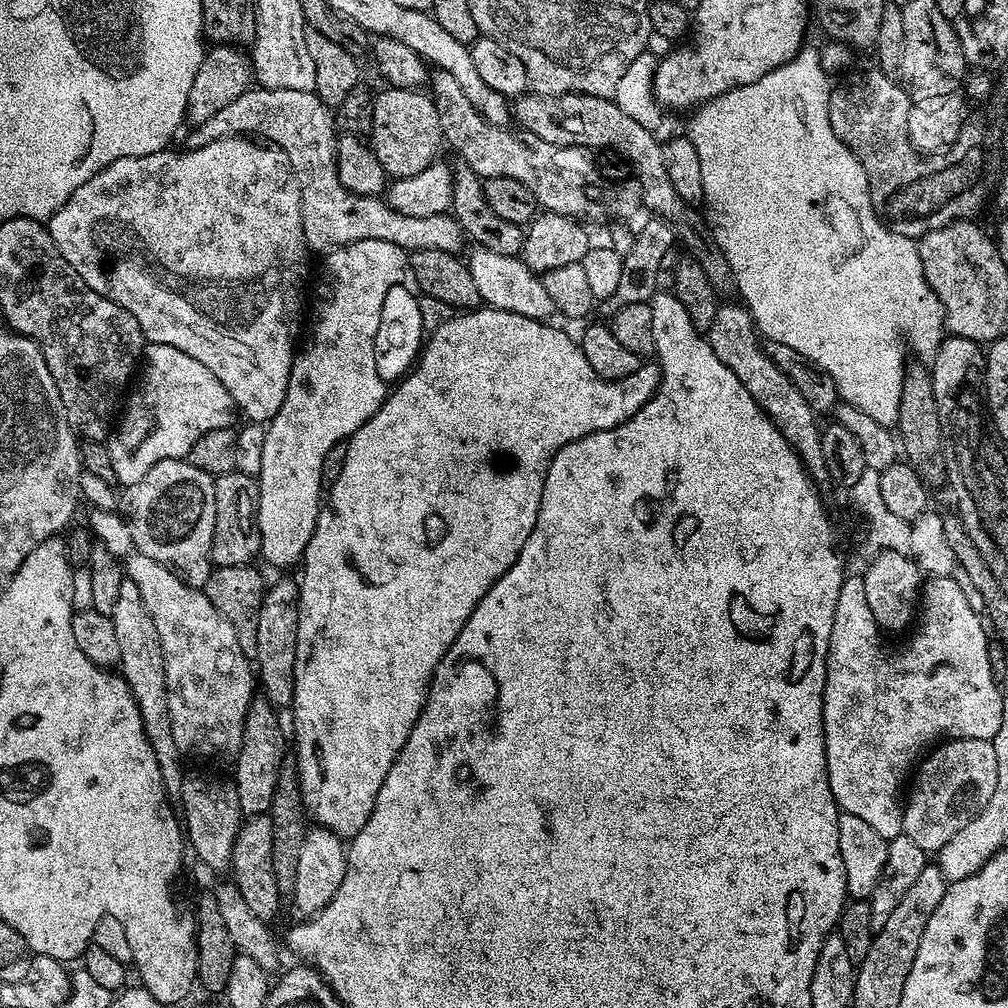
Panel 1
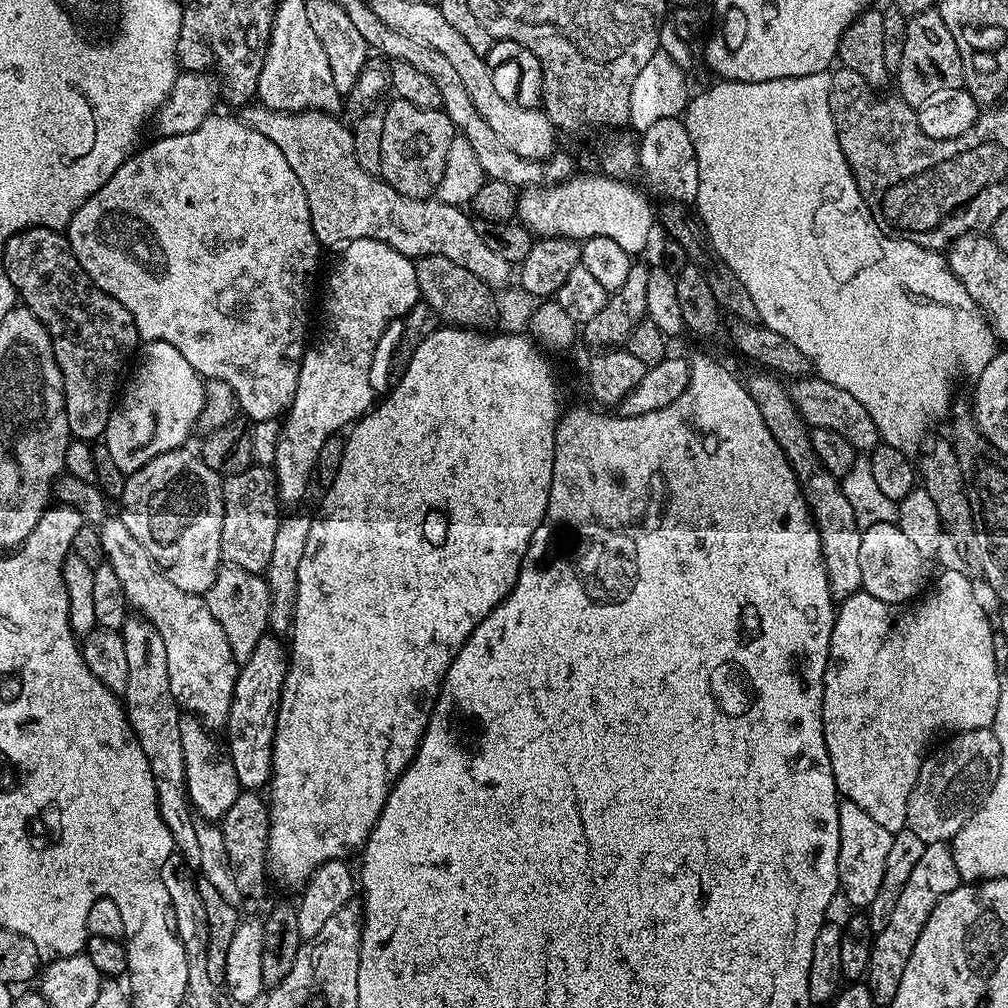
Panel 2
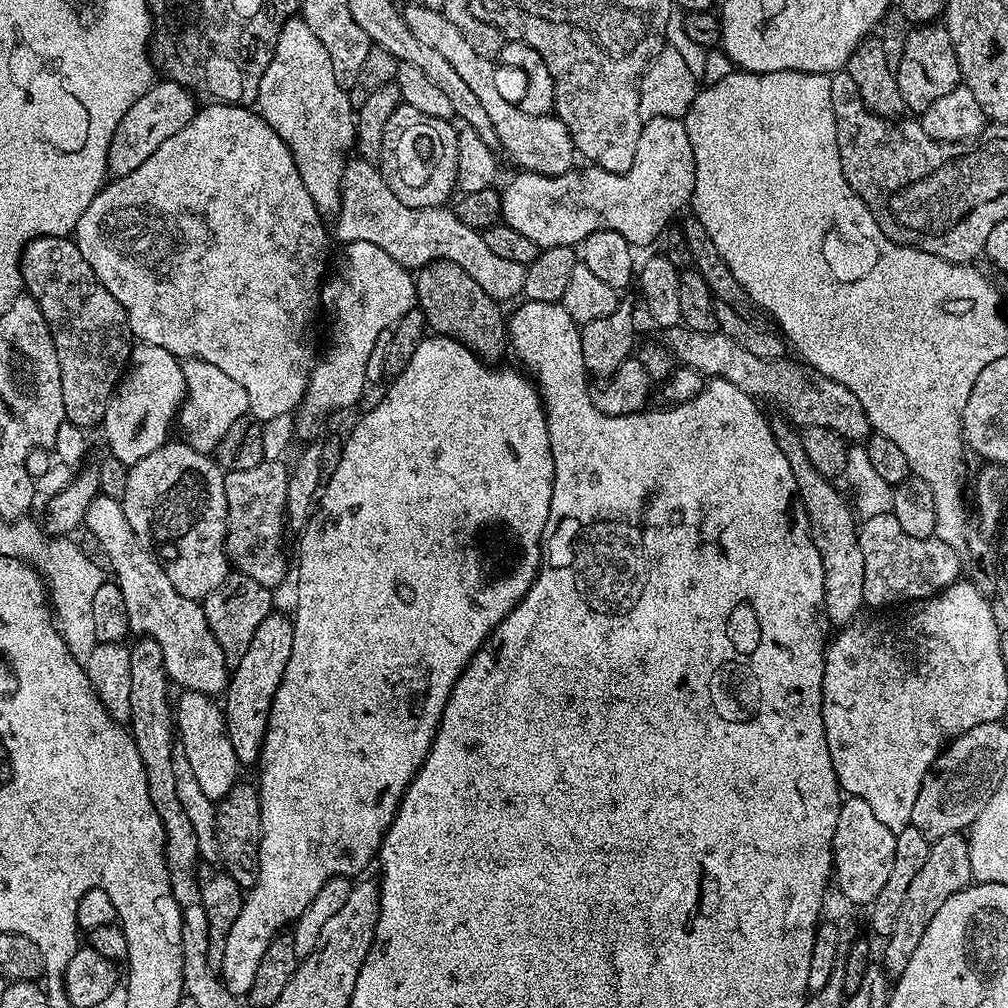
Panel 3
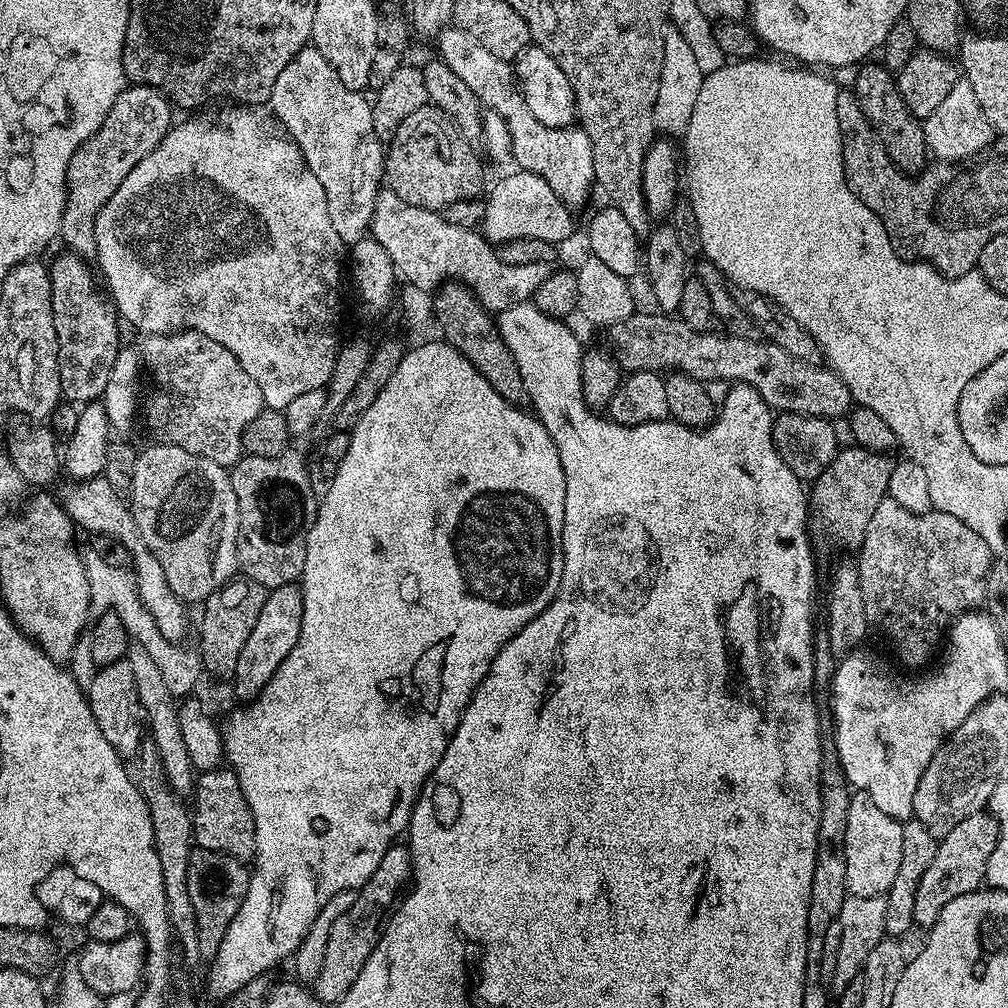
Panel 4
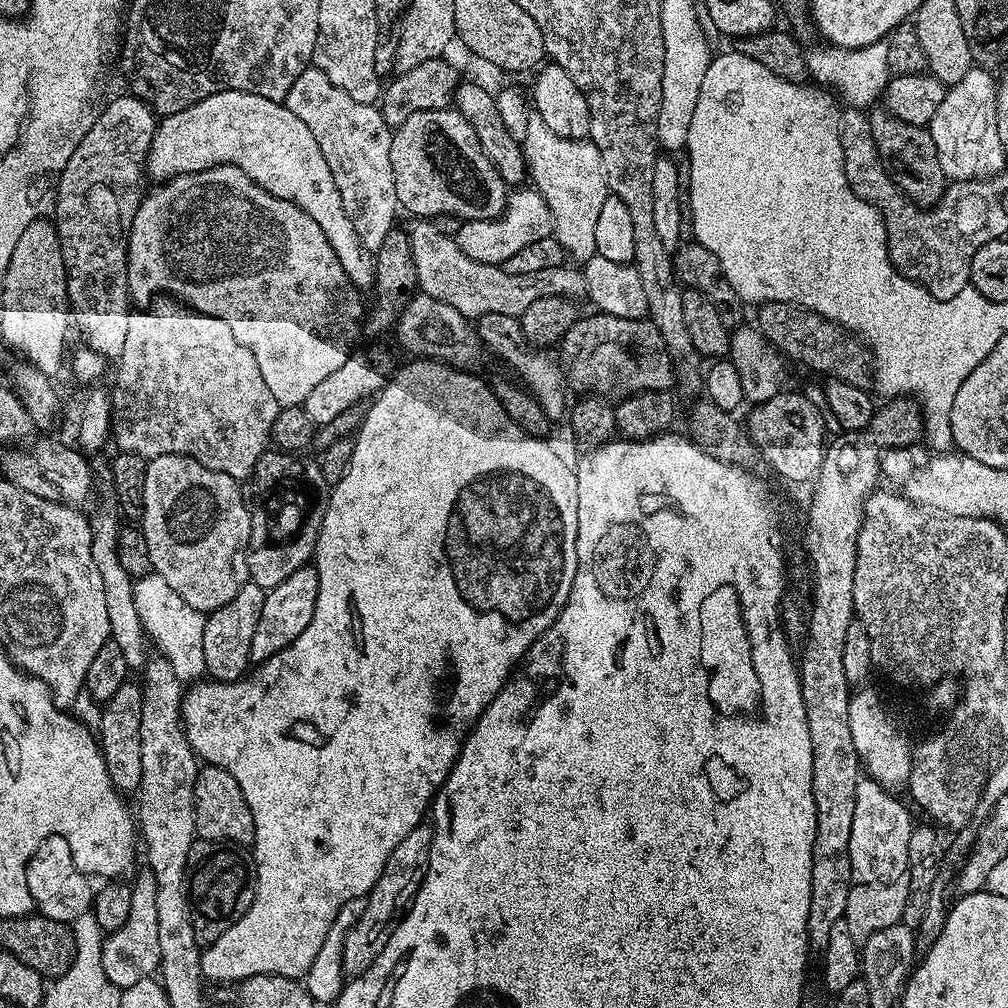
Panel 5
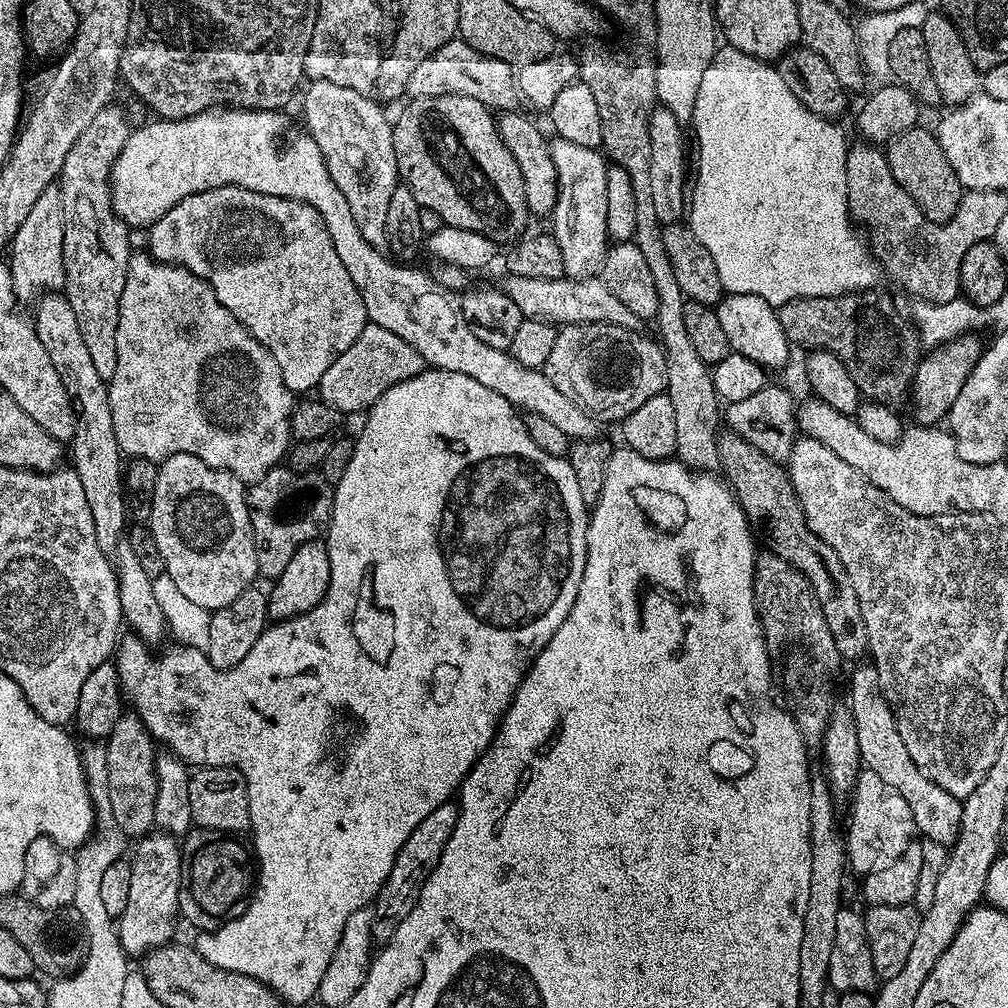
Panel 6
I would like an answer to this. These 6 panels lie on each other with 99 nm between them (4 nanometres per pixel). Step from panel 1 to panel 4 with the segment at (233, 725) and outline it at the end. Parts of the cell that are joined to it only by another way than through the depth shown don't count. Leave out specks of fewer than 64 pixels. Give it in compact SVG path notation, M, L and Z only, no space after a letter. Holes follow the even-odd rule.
M103 474L95 476L92 480L81 480L71 485L73 488L62 499L62 507L67 516L72 519L77 529L85 528L88 532L105 532L116 540L124 543L126 551L132 555L131 571L134 573L136 589L140 595L140 601L144 609L158 622L158 630L162 630L162 638L173 642L180 639L188 632L188 612L185 601L170 590L166 578L162 574L162 566L158 566L158 560L154 558L152 551L144 545L140 538L140 532L136 529L136 523L132 517L132 509L117 495L116 491L106 482Z

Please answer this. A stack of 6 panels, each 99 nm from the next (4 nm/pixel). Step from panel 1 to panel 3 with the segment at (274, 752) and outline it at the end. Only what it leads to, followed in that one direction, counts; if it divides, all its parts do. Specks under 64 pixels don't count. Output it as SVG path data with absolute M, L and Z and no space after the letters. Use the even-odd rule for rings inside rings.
M273 610L269 616L262 618L254 638L250 641L250 650L242 654L240 661L231 669L228 687L222 696L224 721L230 734L230 746L234 746L234 754L241 766L255 765L260 759L260 751L264 745L266 726L270 718L270 706L274 702L274 694L282 682L282 674L286 674L286 662L290 662L290 650L294 650L294 626L291 615L283 616L280 610Z

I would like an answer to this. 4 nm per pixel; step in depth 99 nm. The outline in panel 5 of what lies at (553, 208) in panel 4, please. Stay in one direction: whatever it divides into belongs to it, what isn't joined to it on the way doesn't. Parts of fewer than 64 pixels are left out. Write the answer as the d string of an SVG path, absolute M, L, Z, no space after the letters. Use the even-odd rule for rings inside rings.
M528 188L511 191L504 213L497 219L469 220L461 223L454 239L459 249L468 258L487 264L503 265L506 259L523 247L552 235L553 220L549 207L536 189Z

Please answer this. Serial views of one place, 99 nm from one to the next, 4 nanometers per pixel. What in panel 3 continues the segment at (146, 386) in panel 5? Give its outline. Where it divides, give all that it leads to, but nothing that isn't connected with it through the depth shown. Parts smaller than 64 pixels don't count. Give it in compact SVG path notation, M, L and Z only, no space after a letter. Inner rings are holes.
M188 358L183 361L182 367L187 391L178 413L178 428L180 424L183 443L189 444L196 452L215 453L222 438L226 438L226 430L230 430L238 418L249 415L246 390L238 386L230 374L222 374L218 366L205 360Z

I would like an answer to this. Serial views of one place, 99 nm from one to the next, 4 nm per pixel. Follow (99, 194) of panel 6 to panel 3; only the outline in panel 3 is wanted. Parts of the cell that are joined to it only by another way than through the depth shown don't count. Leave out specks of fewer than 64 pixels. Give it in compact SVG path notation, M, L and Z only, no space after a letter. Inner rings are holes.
M167 78L161 81L161 84L160 81L153 83L146 94L139 96L134 106L130 106L130 110L126 110L126 114L118 122L108 151L108 167L113 177L119 178L127 172L138 170L138 166L142 166L142 162L146 162L146 158L150 158L150 154L154 154L154 150L158 150L158 146L166 142L166 138L178 134L178 130L182 130L182 126L186 126L186 122L196 116L196 97L178 82Z

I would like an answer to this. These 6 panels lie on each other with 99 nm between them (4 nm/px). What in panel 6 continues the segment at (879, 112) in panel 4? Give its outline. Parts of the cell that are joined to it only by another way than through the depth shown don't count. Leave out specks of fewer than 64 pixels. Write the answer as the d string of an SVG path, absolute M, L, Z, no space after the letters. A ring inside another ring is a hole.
M923 126L908 128L886 145L886 155L894 182L914 198L926 219L935 224L945 224L954 218L960 208L962 189L958 174L954 174L954 166L950 166L950 162L946 162L946 154L942 154L935 131L928 129L927 132Z

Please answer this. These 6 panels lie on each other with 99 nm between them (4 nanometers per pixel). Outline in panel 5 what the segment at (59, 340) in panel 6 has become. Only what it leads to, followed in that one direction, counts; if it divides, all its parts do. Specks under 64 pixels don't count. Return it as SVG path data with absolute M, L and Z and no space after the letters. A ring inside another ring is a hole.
M115 511L113 512L91 513L94 566L98 566L98 574L102 578L102 590L106 590L106 614L110 614L110 639L122 650L129 669L140 670L150 659L150 651L148 652L150 646L146 641L142 622L138 618L138 610L132 601L133 577L128 577L128 572L120 561L121 517Z

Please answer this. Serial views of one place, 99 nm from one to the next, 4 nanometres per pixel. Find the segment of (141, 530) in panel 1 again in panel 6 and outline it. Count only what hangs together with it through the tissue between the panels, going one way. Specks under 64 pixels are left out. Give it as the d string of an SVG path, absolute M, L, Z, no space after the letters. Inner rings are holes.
M174 454L170 458L159 461L158 464L158 482L154 482L154 498L152 499L152 540L156 543L156 552L160 555L160 560L164 563L163 571L174 578L174 583L178 585L178 590L190 598L197 606L209 610L215 610L222 606L230 606L238 594L242 594L246 589L253 587L254 581L258 576L258 558L256 557L256 543L252 533L252 523L248 513L248 497L246 495L246 485L244 481L239 480L234 474L224 472L221 468L211 468L202 458L194 458L194 454Z

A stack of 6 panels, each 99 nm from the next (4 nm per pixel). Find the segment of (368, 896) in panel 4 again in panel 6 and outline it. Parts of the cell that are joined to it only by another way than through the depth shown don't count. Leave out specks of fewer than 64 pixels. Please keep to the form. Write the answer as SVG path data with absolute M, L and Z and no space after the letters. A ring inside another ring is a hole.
M449 802L438 806L438 810L430 810L418 826L414 826L414 834L406 838L402 850L394 858L394 866L386 878L383 888L380 889L374 901L376 917L372 927L372 939L376 942L386 942L398 930L398 926L414 910L416 897L420 894L420 888L430 878L434 866L438 866L440 856L444 852L446 842L458 822L459 807L455 803Z

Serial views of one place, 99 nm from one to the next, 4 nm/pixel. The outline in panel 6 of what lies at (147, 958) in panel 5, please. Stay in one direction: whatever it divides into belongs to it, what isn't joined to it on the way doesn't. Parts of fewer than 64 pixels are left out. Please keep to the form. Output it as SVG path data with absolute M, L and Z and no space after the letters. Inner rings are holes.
M156 830L151 834L139 837L136 853L131 853L130 863L130 895L128 905L123 914L118 917L118 931L121 946L129 957L143 957L154 948L162 948L173 939L172 931L176 928L180 911L180 853L181 845L175 835Z

